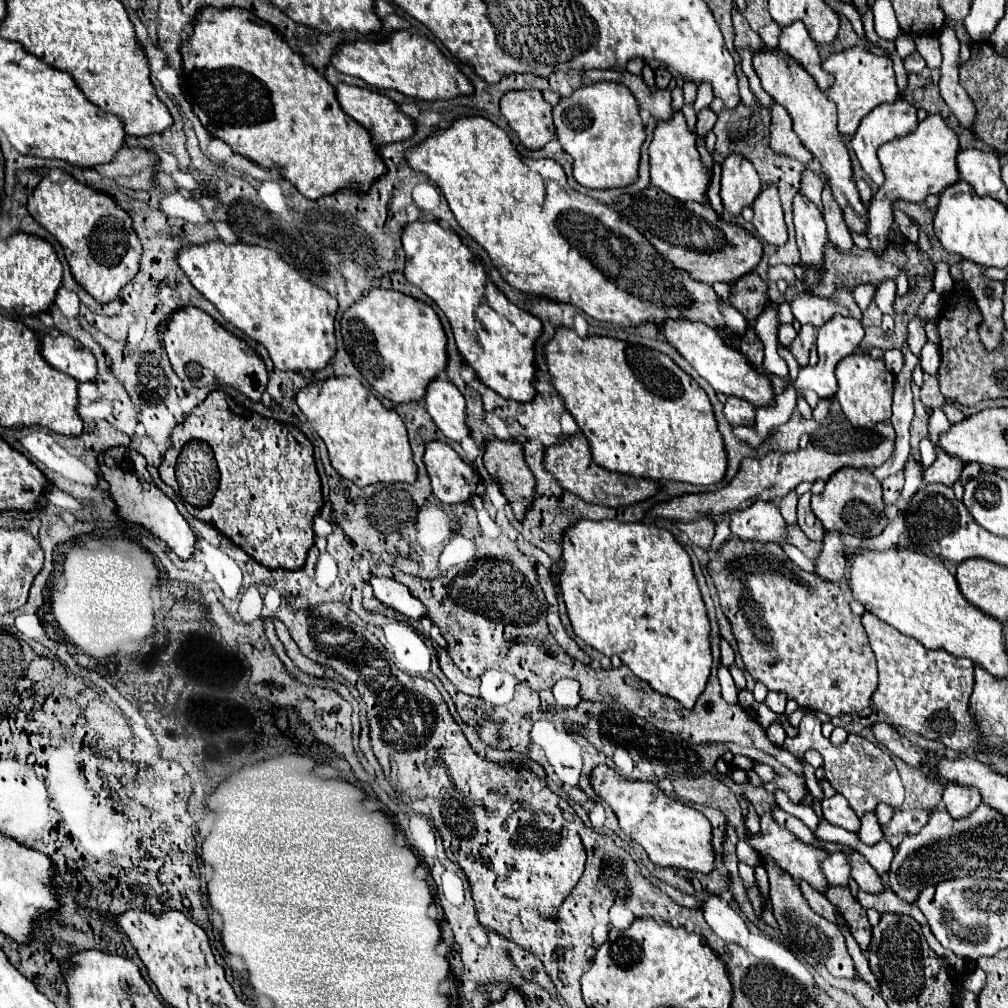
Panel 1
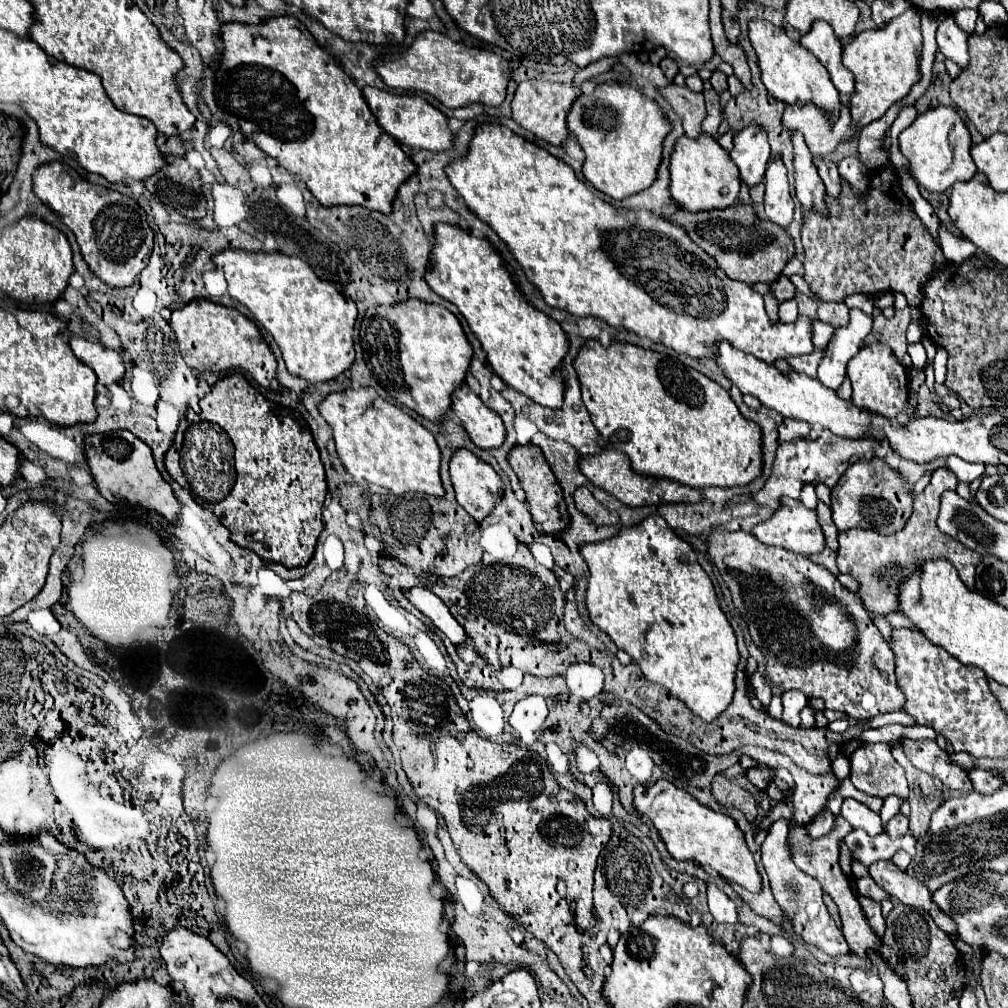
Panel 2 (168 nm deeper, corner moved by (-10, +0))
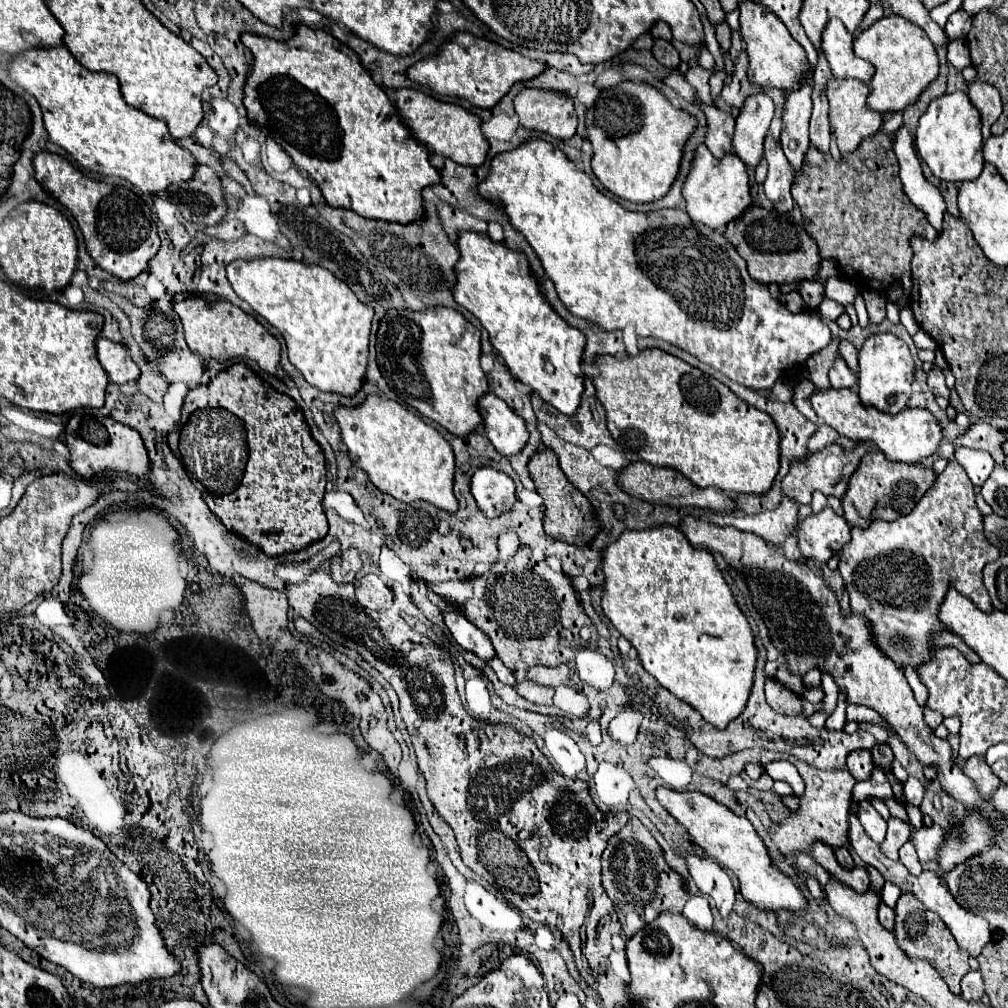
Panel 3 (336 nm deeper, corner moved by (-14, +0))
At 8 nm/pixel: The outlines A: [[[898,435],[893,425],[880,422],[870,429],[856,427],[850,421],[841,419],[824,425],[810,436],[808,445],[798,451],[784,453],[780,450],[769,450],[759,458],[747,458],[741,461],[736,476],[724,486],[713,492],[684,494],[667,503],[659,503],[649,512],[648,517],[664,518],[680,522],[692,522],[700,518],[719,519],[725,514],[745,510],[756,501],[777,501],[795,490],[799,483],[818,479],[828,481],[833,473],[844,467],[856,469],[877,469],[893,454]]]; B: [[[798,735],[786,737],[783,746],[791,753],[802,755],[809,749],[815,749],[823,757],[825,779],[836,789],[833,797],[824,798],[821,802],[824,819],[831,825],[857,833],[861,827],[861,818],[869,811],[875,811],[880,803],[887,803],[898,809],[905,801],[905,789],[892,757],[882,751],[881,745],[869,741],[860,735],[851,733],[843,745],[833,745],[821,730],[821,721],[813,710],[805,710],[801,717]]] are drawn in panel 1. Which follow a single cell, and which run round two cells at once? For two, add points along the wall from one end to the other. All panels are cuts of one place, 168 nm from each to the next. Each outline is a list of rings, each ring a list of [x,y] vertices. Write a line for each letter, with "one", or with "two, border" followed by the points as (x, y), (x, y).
A: one
B: two, border (837, 794), (839, 793), (845, 798), (849, 806), (860, 818)

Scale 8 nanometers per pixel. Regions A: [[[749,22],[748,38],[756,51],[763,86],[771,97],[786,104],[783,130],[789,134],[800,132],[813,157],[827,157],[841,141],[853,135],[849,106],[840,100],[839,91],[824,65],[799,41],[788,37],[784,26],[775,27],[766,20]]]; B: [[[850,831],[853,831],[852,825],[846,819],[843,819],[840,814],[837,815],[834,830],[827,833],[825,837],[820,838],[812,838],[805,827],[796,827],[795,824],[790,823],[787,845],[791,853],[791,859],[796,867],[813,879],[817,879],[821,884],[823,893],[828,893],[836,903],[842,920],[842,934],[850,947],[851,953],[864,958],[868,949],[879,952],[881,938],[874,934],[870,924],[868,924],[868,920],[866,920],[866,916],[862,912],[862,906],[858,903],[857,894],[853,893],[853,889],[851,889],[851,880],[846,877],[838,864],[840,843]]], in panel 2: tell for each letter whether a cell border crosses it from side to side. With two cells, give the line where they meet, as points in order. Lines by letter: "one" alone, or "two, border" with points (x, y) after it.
A: two, border (842, 103), (840, 114), (833, 124), (814, 104), (786, 105)
B: one

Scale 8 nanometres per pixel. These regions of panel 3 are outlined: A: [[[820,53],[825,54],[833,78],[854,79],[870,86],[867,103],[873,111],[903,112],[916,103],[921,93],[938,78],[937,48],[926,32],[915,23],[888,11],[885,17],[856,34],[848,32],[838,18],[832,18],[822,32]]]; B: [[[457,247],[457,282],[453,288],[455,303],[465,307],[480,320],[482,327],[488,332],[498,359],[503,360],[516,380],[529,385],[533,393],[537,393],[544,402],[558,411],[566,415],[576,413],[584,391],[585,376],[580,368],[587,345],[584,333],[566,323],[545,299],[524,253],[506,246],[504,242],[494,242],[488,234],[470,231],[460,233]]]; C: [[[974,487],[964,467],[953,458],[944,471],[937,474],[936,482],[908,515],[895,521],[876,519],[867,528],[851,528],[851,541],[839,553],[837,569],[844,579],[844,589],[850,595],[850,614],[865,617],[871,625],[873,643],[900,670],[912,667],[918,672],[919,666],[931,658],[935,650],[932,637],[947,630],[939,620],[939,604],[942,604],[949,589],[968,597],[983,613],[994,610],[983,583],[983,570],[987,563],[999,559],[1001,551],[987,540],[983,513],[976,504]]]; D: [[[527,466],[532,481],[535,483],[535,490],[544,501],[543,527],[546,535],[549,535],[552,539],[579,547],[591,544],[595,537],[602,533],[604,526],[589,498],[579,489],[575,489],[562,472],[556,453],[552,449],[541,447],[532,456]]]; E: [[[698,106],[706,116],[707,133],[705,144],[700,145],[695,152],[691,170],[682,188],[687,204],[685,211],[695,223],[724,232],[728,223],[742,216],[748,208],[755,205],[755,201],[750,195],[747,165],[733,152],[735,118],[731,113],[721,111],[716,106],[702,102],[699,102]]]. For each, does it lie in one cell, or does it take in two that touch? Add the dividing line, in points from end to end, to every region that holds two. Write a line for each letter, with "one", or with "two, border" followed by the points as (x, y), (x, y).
A: two, border (856, 34), (852, 42), (853, 51), (874, 67), (873, 74), (868, 81), (869, 83)
B: one
C: one
D: one
E: two, border (705, 144), (716, 157), (722, 157), (728, 152), (733, 152)

